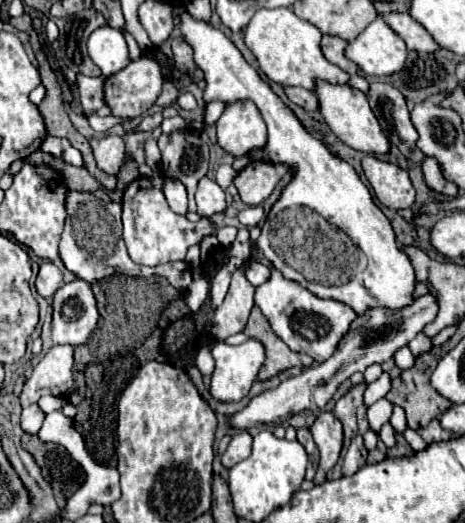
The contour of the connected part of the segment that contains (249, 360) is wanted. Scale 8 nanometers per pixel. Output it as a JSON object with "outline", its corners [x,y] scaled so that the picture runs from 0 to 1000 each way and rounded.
{"outline":[[[535,646],[514,662],[492,662],[484,654],[462,650],[454,677],[462,685],[462,707],[454,715],[454,738],[449,738],[454,757],[471,769],[514,769],[518,761],[527,761],[540,746],[540,734],[553,727],[553,711],[570,688],[570,665],[561,662],[561,654]]]}

